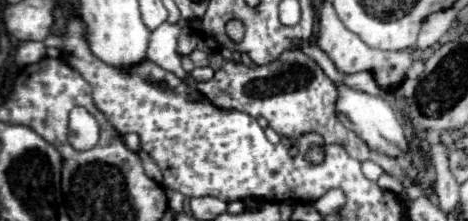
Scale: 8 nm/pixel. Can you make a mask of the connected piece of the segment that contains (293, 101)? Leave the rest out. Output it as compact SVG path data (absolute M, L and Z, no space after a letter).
M285 50L275 62L267 66L245 66L237 62L225 62L219 72L215 72L213 80L199 82L199 92L207 94L207 98L219 108L231 108L239 112L247 112L253 118L263 116L269 126L279 136L297 138L305 132L317 132L325 138L327 144L343 144L347 152L363 160L377 162L387 174L395 174L397 162L381 152L371 150L355 132L347 130L335 114L335 100L337 100L337 86L325 76L319 64L305 56L301 50Z

